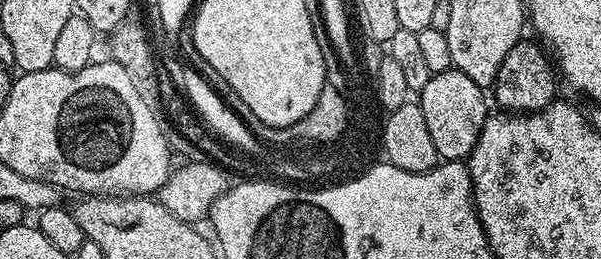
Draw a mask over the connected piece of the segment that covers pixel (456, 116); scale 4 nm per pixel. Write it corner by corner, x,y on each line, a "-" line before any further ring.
455,69
430,74
425,79
423,88
419,92
419,105
423,112
423,120
427,123
427,132
431,136
432,142
435,143
438,159
446,162
459,162
468,159
470,152
479,140
479,132
487,117
485,94
486,91
479,84
475,84
475,80
470,80
467,76
463,76
463,72

